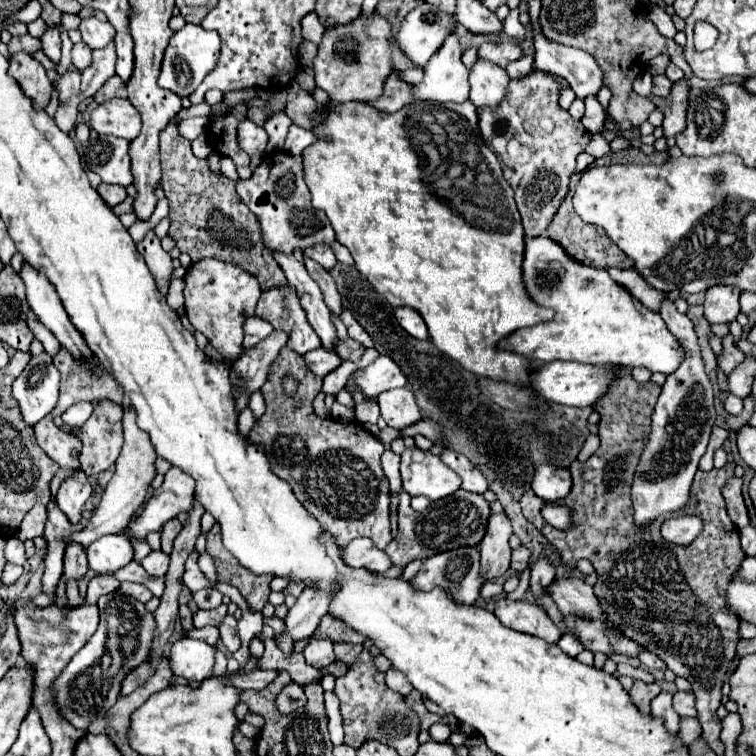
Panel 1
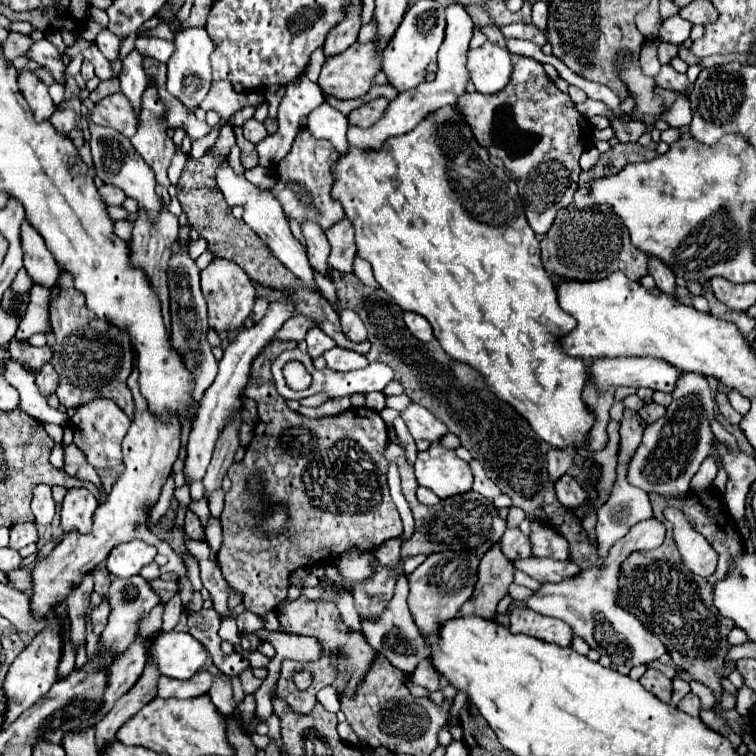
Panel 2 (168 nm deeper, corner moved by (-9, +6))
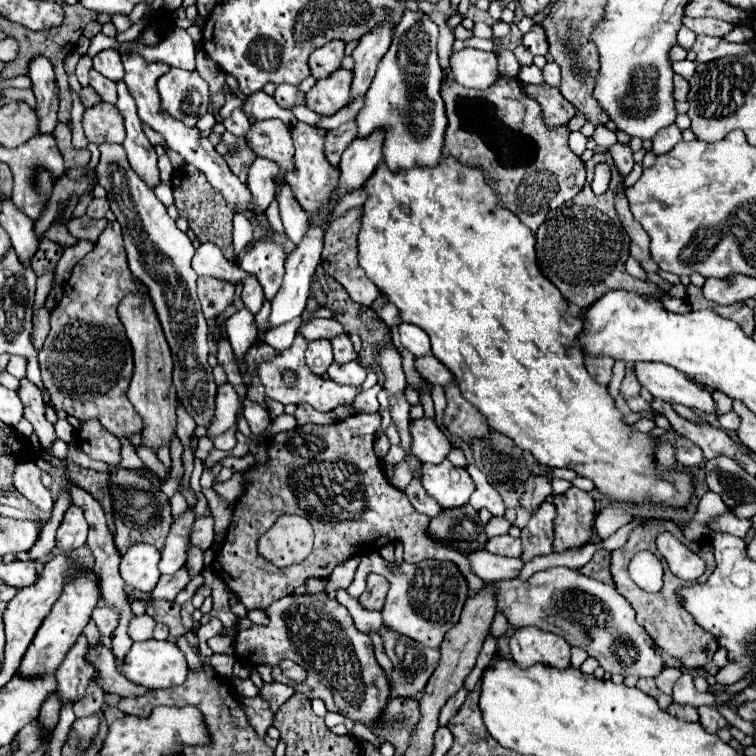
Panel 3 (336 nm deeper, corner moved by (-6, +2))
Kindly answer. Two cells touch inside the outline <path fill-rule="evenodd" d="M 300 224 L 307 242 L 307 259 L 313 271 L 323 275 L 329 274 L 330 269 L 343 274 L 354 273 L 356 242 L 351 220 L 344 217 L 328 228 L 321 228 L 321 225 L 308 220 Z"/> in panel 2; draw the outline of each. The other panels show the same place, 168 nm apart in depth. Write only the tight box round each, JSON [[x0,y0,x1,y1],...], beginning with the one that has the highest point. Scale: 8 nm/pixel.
[[326,218,356,274],[300,220,330,275]]

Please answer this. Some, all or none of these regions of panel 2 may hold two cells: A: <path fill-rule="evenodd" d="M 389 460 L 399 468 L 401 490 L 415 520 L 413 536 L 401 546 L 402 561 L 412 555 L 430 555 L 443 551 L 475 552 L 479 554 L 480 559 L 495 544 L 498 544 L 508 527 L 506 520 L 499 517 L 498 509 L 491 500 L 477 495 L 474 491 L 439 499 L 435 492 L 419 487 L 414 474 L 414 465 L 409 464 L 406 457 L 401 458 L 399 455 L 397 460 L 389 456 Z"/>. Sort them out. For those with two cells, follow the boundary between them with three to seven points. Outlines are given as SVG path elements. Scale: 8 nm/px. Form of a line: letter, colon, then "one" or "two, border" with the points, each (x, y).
A: two, border (418, 486), (415, 490), (415, 496), (421, 503), (434, 505), (440, 499)

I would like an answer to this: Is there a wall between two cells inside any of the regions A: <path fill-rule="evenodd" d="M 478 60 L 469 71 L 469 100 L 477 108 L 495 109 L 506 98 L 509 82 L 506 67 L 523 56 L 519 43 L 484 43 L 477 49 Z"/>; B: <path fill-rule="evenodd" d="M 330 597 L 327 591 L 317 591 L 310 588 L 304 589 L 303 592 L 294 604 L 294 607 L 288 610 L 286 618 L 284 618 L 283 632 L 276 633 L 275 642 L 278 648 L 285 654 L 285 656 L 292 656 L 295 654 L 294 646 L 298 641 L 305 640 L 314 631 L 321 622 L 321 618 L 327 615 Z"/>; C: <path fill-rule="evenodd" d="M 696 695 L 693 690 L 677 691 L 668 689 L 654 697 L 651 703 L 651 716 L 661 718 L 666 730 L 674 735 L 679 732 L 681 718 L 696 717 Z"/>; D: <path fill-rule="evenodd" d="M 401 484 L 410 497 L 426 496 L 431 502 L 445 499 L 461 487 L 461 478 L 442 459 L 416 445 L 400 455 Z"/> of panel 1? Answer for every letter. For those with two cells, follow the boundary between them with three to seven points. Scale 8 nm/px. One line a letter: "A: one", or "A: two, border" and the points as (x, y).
A: two, border (478, 59), (493, 61), (504, 69)
B: one
C: two, border (673, 692), (673, 709), (681, 717)
D: one

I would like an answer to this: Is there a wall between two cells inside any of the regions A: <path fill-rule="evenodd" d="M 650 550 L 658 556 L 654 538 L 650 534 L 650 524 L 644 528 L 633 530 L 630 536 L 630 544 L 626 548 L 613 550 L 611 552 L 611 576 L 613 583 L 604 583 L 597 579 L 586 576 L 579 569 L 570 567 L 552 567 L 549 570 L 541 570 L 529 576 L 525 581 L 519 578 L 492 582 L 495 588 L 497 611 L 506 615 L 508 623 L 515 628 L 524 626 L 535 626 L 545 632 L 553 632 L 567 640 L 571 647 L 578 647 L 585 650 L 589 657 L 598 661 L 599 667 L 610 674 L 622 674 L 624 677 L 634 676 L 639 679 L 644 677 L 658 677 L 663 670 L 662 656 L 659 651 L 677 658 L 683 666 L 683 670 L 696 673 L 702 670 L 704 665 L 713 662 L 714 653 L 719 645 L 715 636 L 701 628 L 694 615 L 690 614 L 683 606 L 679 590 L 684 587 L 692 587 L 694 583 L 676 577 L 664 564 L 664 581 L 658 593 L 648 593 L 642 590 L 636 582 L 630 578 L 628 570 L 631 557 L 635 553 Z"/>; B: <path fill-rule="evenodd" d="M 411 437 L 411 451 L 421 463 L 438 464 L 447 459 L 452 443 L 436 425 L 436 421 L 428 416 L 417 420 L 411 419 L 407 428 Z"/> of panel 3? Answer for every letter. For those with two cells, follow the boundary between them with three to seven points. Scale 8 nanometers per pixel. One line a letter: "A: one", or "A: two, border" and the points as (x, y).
A: two, border (612, 583), (633, 610), (635, 620), (658, 649)
B: one

